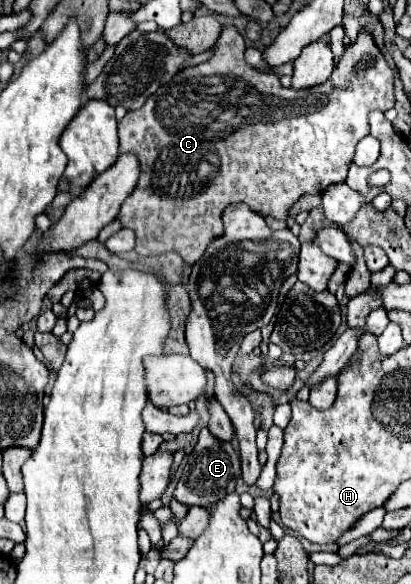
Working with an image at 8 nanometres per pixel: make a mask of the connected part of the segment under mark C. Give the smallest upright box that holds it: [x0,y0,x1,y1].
[118,27,394,265]

